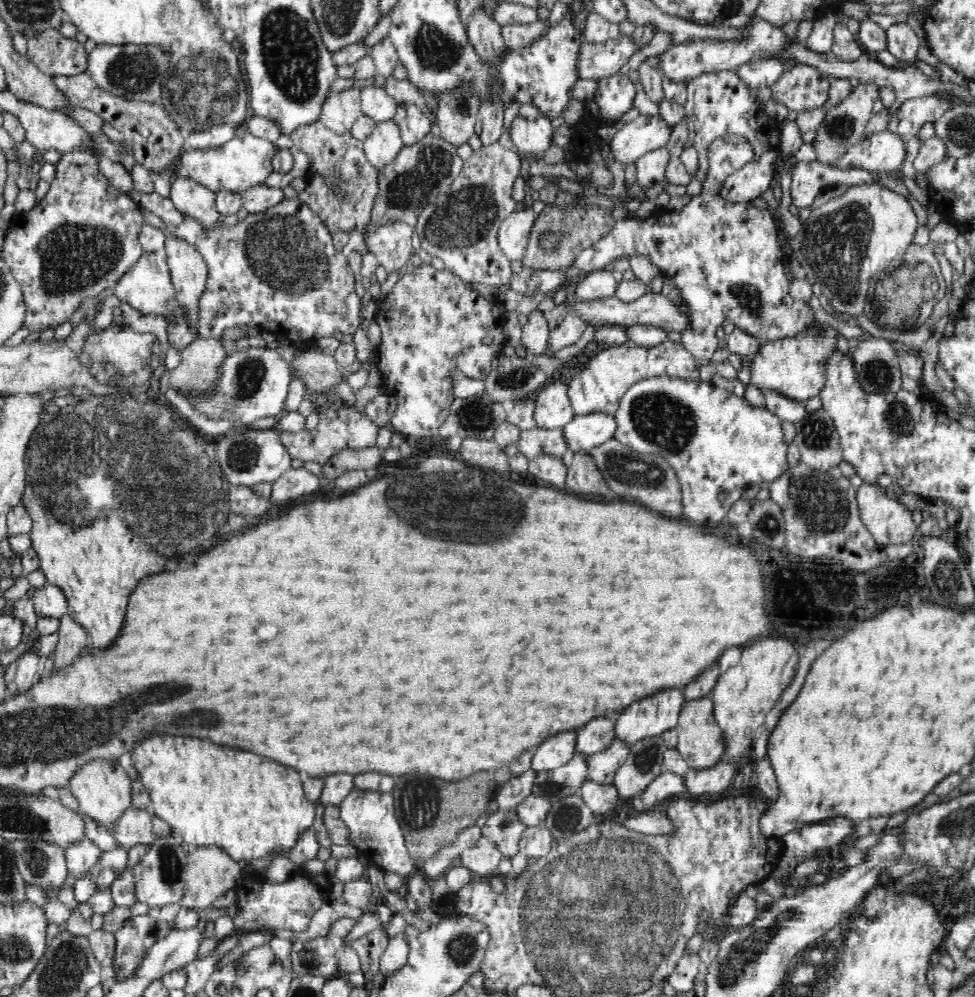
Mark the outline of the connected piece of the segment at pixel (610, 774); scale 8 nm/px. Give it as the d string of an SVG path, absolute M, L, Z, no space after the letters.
M616 741L603 752L586 757L586 782L612 785L618 768L626 762L630 748Z

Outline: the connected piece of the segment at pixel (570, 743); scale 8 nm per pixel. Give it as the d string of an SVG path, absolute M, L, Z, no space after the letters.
M560 732L533 751L531 770L535 773L565 766L576 754L577 736L574 732Z

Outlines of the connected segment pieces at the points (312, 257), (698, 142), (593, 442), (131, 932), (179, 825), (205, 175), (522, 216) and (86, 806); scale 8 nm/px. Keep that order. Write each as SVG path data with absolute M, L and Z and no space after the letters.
M100 156L100 169L102 169L102 173L106 175L108 181L110 181L110 185L114 185L114 187L121 190L123 193L128 194L128 196L132 196L134 201L136 201L140 206L142 206L145 211L150 211L158 217L160 217L167 228L167 233L172 235L174 238L186 242L190 247L194 248L194 251L198 252L204 263L206 264L208 277L207 277L207 286L206 291L204 292L203 298L200 300L200 333L202 335L206 335L207 337L215 337L218 335L222 335L223 332L227 332L227 329L231 327L244 327L248 325L258 325L266 326L268 330L272 330L272 332L277 332L280 336L285 336L288 340L293 343L300 344L309 344L314 342L318 338L326 338L327 336L333 336L336 330L342 332L342 334L354 334L356 329L358 328L358 324L360 324L360 312L362 312L362 302L360 301L360 296L355 292L355 275L352 272L352 269L349 266L348 258L342 254L342 252L336 252L336 248L334 248L333 239L328 230L322 225L322 222L315 217L314 212L312 212L311 208L303 203L298 197L294 199L285 198L280 202L280 204L276 204L272 208L266 210L266 212L262 214L256 214L254 216L248 215L241 222L234 226L228 226L226 224L222 224L218 226L217 224L214 227L206 227L201 223L198 223L196 220L192 218L184 217L178 209L174 206L172 199L168 196L160 196L158 192L142 192L142 189L138 189L136 185L134 185L134 179L132 175L120 162L113 162L107 157Z
M720 69L718 72L702 73L700 76L695 76L692 80L689 80L686 85L687 100L684 105L687 118L694 122L695 140L693 146L698 155L697 169L693 177L700 182L706 179L708 168L710 168L710 163L708 162L709 148L714 140L728 133L742 135L750 139L750 143L754 147L754 156L750 162L742 165L742 168L725 176L719 194L724 200L733 203L748 203L758 198L758 196L762 196L766 190L770 190L772 187L772 178L776 174L776 160L780 156L782 156L782 160L785 157L782 153L782 138L780 138L781 122L770 118L770 115L764 110L764 103L758 98L757 89L750 87L740 77L740 73L734 69Z
M603 413L575 416L561 431L567 448L575 453L586 453L615 436L613 415Z
M147 913L126 919L122 928L115 932L116 956L112 966L117 971L116 981L130 975L149 946L156 939L164 938L171 929L169 922L156 920Z
M150 734L140 738L130 750L132 766L138 772L142 785L151 798L153 814L164 819L180 841L190 847L218 846L239 862L246 859L264 859L272 852L292 850L298 836L313 827L315 803L306 798L300 774L294 768L282 766L266 756L216 744L208 738Z
M243 125L237 128L234 138L222 146L185 151L180 162L179 174L194 179L215 193L224 189L241 194L249 188L264 183L268 175L273 172L270 161L277 148L274 142L254 136Z
M528 206L505 218L498 230L497 242L502 255L511 262L523 262L526 257L532 228L538 214Z
M94 758L82 764L68 780L68 787L82 813L112 831L113 822L131 805L132 782L119 758Z

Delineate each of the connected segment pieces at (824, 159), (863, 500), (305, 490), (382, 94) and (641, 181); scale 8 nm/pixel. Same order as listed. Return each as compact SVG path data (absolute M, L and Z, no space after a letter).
M874 81L869 83L860 83L854 89L854 92L842 102L832 106L823 118L822 124L816 130L816 136L813 140L813 150L816 153L816 160L820 163L830 164L837 156L846 152L848 148L854 146L861 140L866 123L872 116L872 106L878 100L878 94L881 86Z
M877 482L860 485L857 500L862 521L878 543L907 546L918 538L918 525L914 523L912 511L902 502L889 498Z
M305 467L290 469L282 477L272 483L270 498L274 502L286 502L291 499L304 498L306 494L311 494L318 490L318 475L315 475Z
M366 86L359 90L361 94L361 111L373 121L392 119L398 103L381 87Z
M666 145L643 154L636 162L636 184L646 189L666 178L670 150Z

